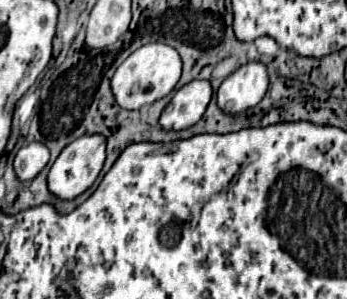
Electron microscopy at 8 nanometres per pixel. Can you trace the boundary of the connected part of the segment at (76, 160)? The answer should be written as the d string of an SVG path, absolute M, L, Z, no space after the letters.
M83 135L75 139L49 169L49 191L63 201L75 199L95 183L103 163L105 139L101 139L101 135Z

